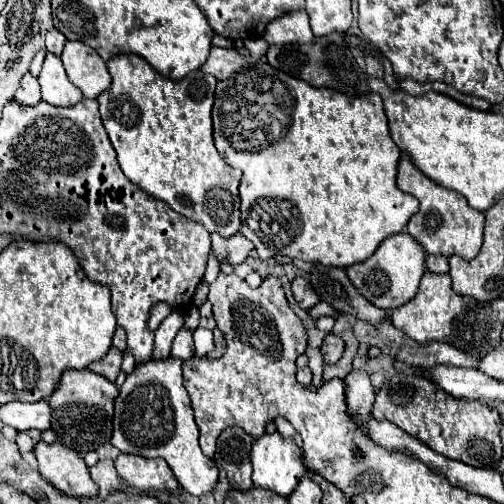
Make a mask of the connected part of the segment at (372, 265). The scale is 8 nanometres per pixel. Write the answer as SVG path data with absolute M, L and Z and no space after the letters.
M404 231L404 233L396 233L386 237L386 241L382 241L382 245L374 251L372 257L368 257L366 261L360 261L358 265L348 265L346 273L350 277L350 281L354 283L354 287L376 307L384 309L384 311L392 311L404 303L408 303L420 285L420 277L426 269L424 265L426 253L420 249L420 245Z

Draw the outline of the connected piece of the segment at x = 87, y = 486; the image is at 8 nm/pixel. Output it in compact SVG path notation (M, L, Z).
M40 441L34 447L34 455L38 459L40 475L48 479L58 491L72 497L92 497L98 493L84 459L76 451L64 447L58 441Z

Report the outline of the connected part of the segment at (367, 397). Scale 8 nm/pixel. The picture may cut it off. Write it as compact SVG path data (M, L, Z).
M352 371L346 379L346 403L348 403L348 413L356 421L358 427L366 419L370 419L370 411L374 405L374 389L370 385L370 379L364 371Z

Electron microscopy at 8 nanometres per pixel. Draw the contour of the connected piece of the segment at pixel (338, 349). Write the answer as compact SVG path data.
M328 333L324 337L324 341L322 341L322 347L320 347L322 355L324 355L324 363L336 363L342 357L344 347L346 347L346 343L344 343L344 339L340 335Z

